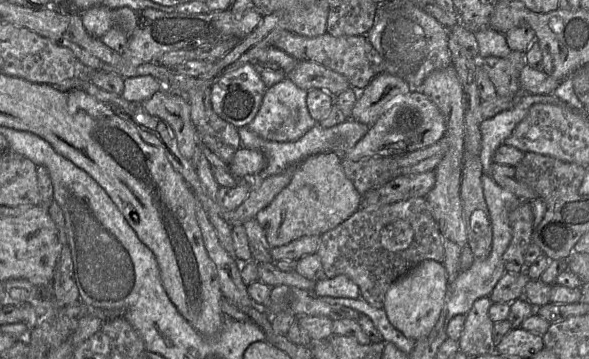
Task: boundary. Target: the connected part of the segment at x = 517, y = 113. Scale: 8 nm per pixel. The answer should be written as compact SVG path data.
M523 93L513 108L502 111L480 123L480 161L483 174L493 164L493 155L496 149L503 145L503 142L511 135L516 125L525 118L530 107L537 103L554 104L563 108L570 108L565 102L553 94L531 95Z

